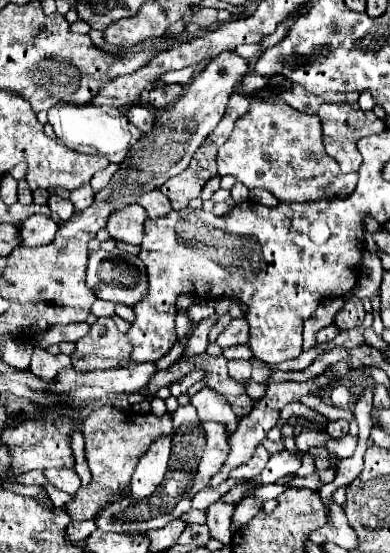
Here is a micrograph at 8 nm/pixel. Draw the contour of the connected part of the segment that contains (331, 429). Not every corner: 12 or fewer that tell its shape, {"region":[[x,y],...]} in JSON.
{"region":[[330,421],[326,433],[334,439],[348,435],[348,421]]}

